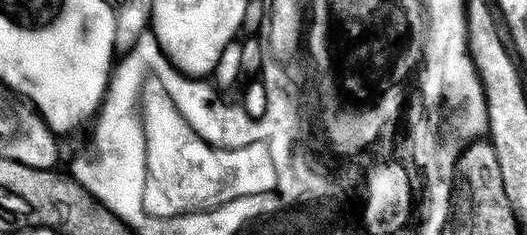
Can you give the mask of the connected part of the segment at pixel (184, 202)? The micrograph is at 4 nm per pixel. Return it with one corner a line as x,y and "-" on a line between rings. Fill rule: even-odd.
158,73
149,74
141,87
140,118
147,143
147,185
144,211
168,219
209,206
224,189
228,165
218,161
216,149
189,127
168,95

